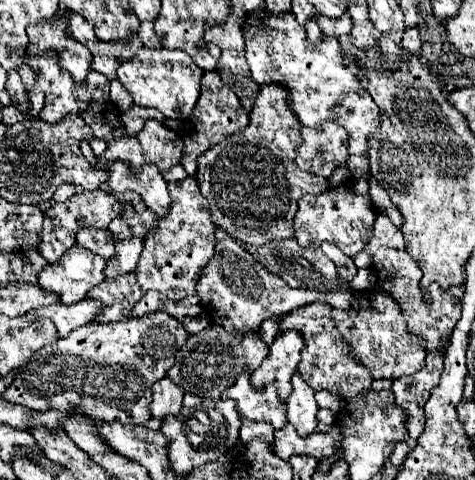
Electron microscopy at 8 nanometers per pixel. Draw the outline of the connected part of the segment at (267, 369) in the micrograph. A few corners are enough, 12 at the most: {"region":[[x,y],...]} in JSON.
{"region":[[297,330],[277,334],[251,374],[253,388],[275,384],[289,398],[305,340]]}

